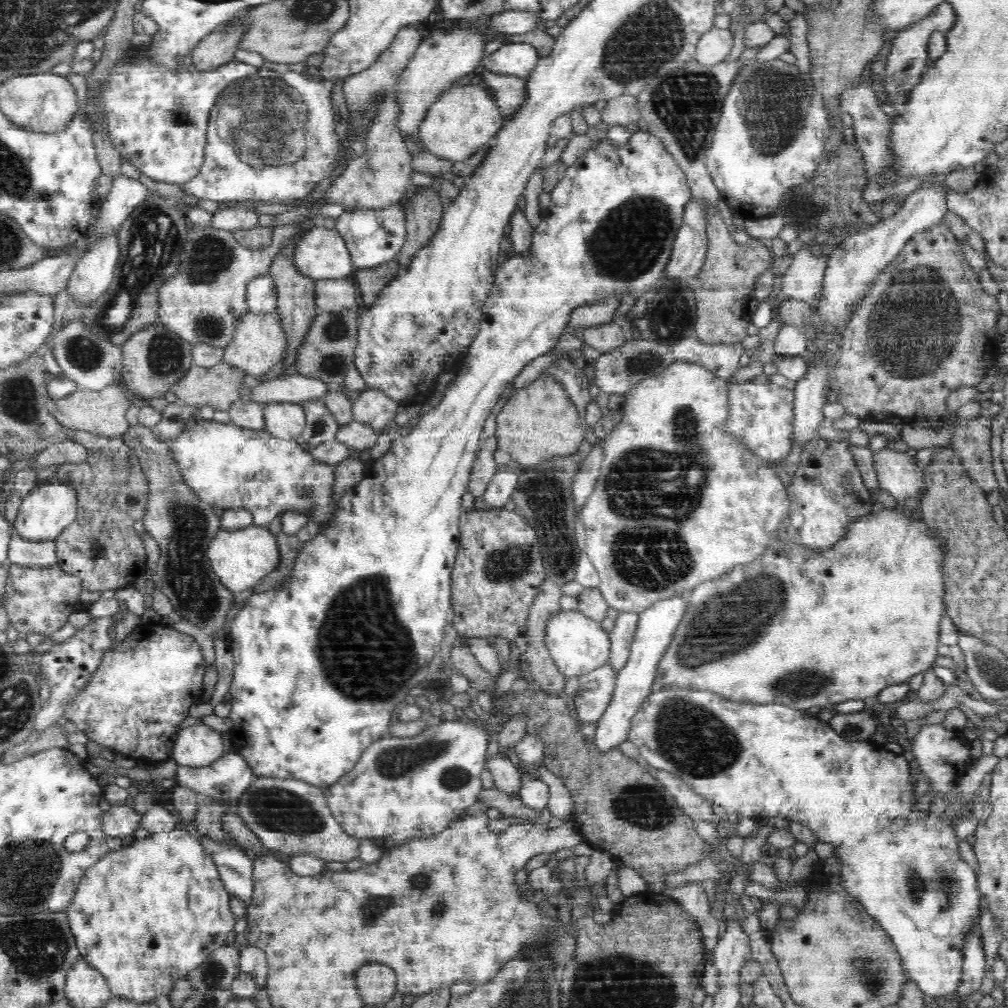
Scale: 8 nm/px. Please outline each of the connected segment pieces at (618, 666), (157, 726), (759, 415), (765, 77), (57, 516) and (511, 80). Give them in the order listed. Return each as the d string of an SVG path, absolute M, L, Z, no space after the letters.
M619 612L614 627L609 633L611 654L609 663L618 673L628 663L630 648L634 640L639 619L638 612Z
M157 622L156 634L151 626L148 634L140 640L132 642L128 636L120 643L116 643L108 652L104 652L101 664L96 668L88 684L68 702L62 712L61 722L69 728L86 734L88 740L120 753L132 759L150 758L157 762L168 760L172 754L175 740L179 734L180 722L188 718L192 706L202 702L200 690L204 688L204 674L206 664L198 642L174 628L162 628Z
M746 381L742 383L730 383L728 390L728 421L724 424L726 432L736 439L747 444L750 451L762 457L764 461L784 459L788 456L792 446L792 436L794 436L794 393L786 387L781 387L769 381L761 384L760 382Z
M772 60L770 62L752 62L748 66L744 66L744 69L741 69L741 72L736 76L731 90L728 92L726 98L724 98L724 106L721 109L721 114L717 126L715 129L715 134L712 139L712 142L709 144L707 155L706 155L706 164L713 178L715 186L718 188L718 191L722 192L722 199L726 197L728 199L728 206L733 212L736 212L746 221L748 219L759 219L762 217L773 216L778 213L778 206L782 203L782 198L794 187L799 186L803 183L808 183L809 180L812 180L814 172L822 158L824 156L824 136L827 136L829 133L829 128L832 128L832 117L828 115L828 111L824 106L824 99L820 93L818 93L813 86L813 81L811 80L811 74L808 72L801 72L796 64L786 64L782 60Z
M55 477L48 484L36 485L22 499L19 511L12 526L14 534L32 542L55 540L76 518L77 498L75 490L62 484Z
M481 69L477 82L493 92L502 116L516 114L520 106L527 102L527 82L518 76L494 75Z

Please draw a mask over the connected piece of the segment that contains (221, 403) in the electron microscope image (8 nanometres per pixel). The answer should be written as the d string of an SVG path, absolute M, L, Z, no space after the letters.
M228 363L216 364L210 368L193 366L172 388L178 401L186 405L211 406L214 410L227 411L235 402L241 400L240 388L245 382L245 372Z

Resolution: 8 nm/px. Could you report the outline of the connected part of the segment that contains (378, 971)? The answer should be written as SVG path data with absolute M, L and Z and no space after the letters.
M368 963L356 972L356 987L365 1006L382 1006L392 1000L398 989L395 969L387 964Z

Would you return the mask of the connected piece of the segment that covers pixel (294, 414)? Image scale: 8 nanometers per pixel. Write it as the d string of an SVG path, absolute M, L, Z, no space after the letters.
M270 403L264 407L264 430L282 440L293 440L306 426L306 413L300 403Z

